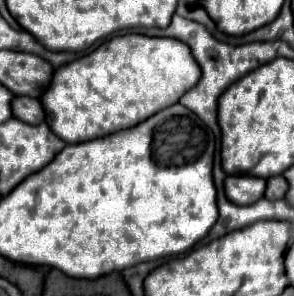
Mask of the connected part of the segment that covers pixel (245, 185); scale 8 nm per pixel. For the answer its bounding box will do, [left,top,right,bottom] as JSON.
[225,176,267,204]

